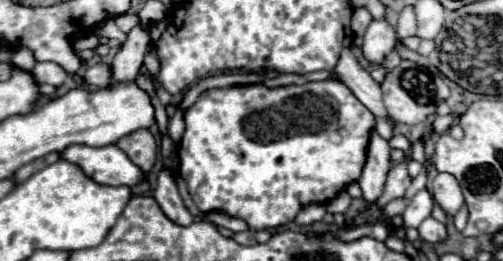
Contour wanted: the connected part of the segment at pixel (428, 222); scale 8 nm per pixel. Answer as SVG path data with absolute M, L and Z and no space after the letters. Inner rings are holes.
M426 218L420 226L418 226L418 232L420 232L420 238L430 242L430 244L438 244L442 240L448 238L448 232L446 232L446 226L440 224L438 220L434 218Z

